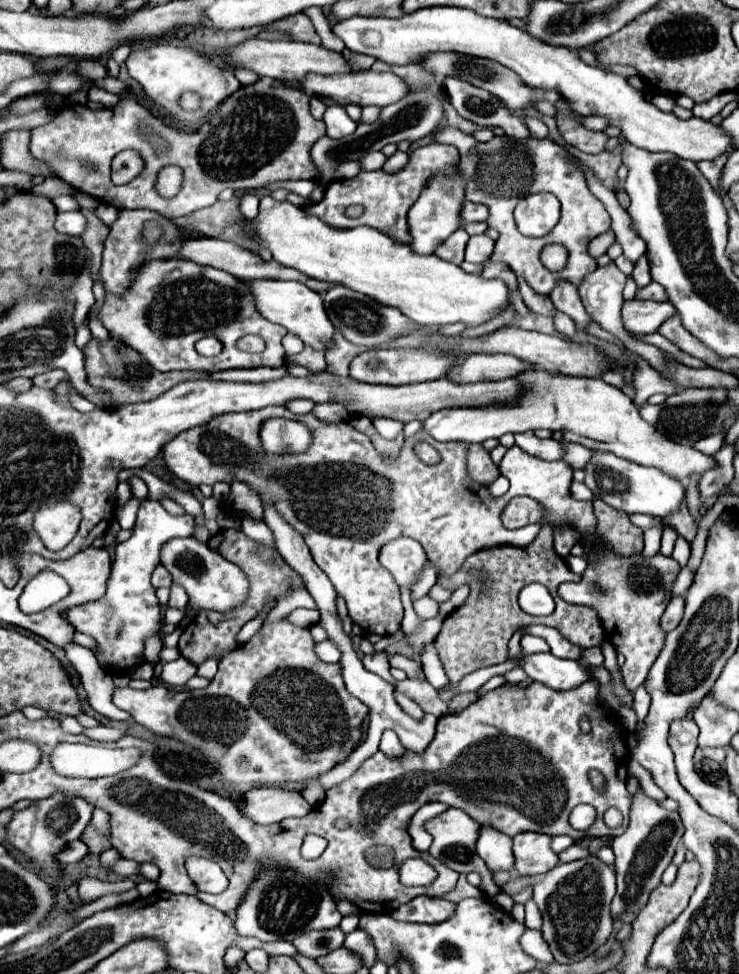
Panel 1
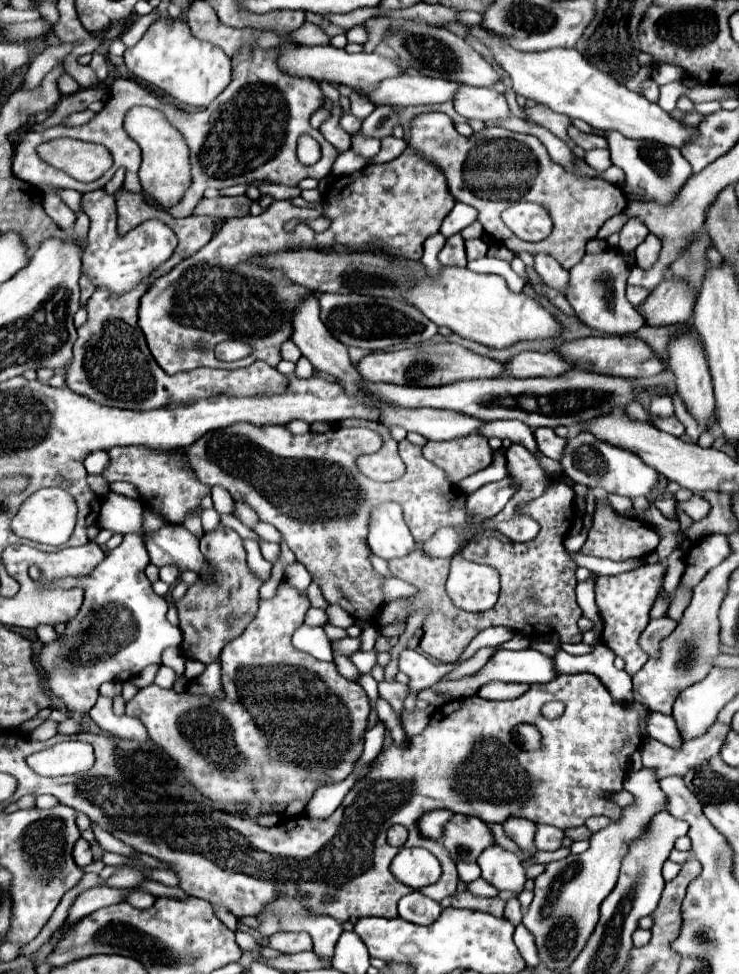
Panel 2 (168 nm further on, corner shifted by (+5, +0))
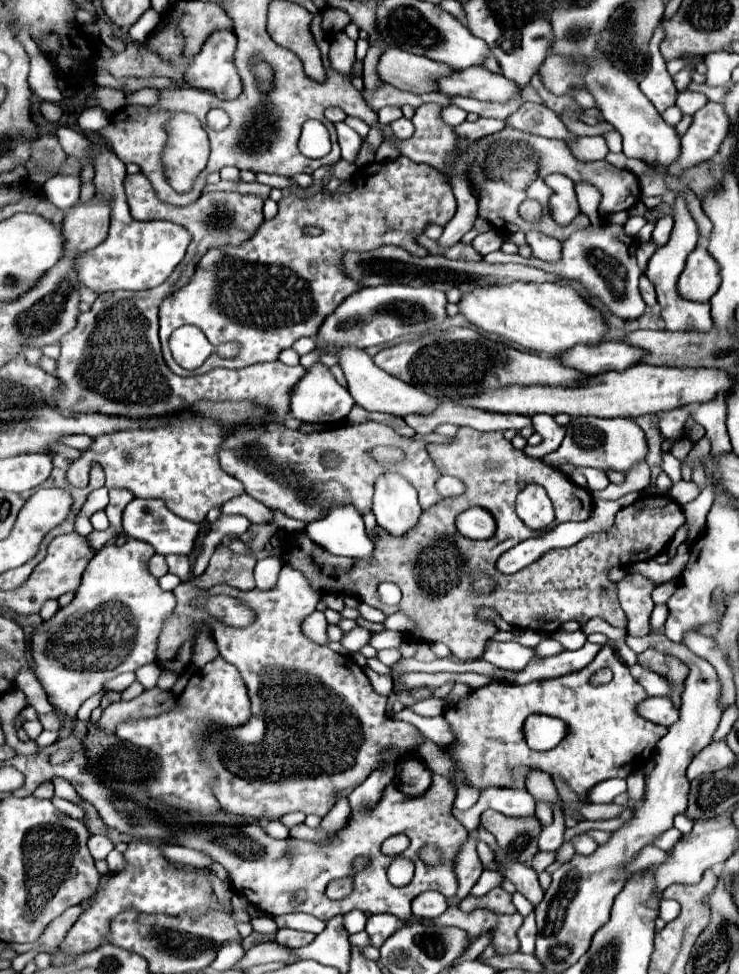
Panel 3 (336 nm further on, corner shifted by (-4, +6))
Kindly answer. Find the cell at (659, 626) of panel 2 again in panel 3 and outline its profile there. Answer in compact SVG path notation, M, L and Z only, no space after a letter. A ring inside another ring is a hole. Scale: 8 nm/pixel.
M648 649L648 651L638 654L637 663L646 669L650 669L650 671L654 671L654 673L658 673L658 675L662 675L664 679L668 679L672 683L670 699L676 707L680 707L680 695L684 691L684 681L688 677L690 669L682 661L678 661L670 655L658 653L654 649Z

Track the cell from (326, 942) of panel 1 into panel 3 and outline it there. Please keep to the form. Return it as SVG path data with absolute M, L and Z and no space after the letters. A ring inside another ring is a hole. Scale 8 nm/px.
M280 929L276 933L276 941L286 947L304 947L314 941L314 933L304 933L304 931L294 931L294 929Z

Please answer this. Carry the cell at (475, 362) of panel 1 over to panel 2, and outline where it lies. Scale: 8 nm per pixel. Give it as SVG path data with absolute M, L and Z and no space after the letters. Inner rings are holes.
M525 351L503 363L509 377L553 377L569 369L569 363L555 353Z

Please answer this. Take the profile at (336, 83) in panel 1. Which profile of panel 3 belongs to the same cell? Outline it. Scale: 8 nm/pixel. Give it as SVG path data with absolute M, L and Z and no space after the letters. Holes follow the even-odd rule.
M470 67L450 77L440 79L440 93L444 95L462 95L482 101L510 101L520 95L518 85L498 73L490 73L486 67Z

